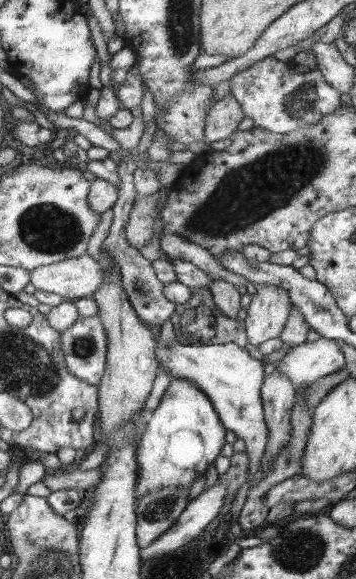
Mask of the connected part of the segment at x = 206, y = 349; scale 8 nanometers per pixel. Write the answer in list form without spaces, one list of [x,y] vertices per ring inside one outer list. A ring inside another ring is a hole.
[[[169,320],[156,328],[159,339],[157,340],[157,352],[155,352],[160,367],[165,367],[171,378],[181,378],[193,382],[205,396],[209,398],[219,420],[226,430],[231,430],[237,439],[245,442],[245,452],[249,456],[249,479],[241,485],[231,501],[231,512],[227,520],[233,532],[241,531],[239,516],[245,504],[251,482],[255,474],[261,470],[261,458],[264,457],[269,430],[263,414],[261,400],[261,386],[263,384],[265,365],[262,360],[253,358],[248,349],[243,349],[235,342],[225,344],[204,344],[199,346],[185,346],[177,340],[172,322]]]

